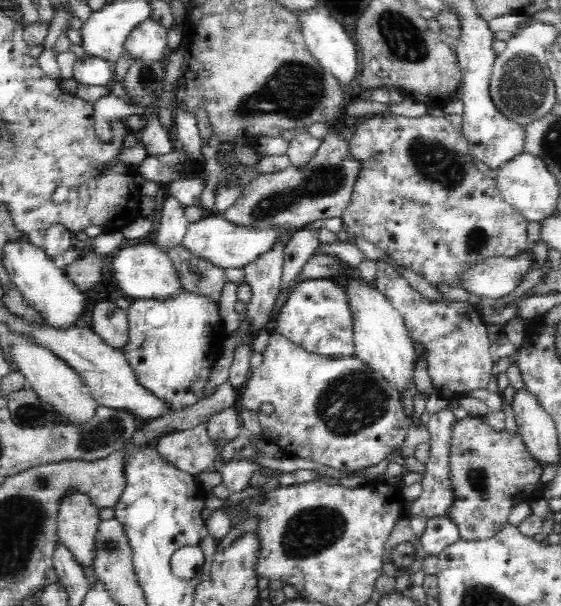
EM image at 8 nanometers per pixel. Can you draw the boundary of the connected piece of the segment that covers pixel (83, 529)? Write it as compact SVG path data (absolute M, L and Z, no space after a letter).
M71 494L61 501L57 516L57 534L63 546L72 553L73 560L83 568L93 568L95 564L95 558L97 558L97 537L95 536L99 534L99 524L101 524L99 509L91 504L85 495Z

